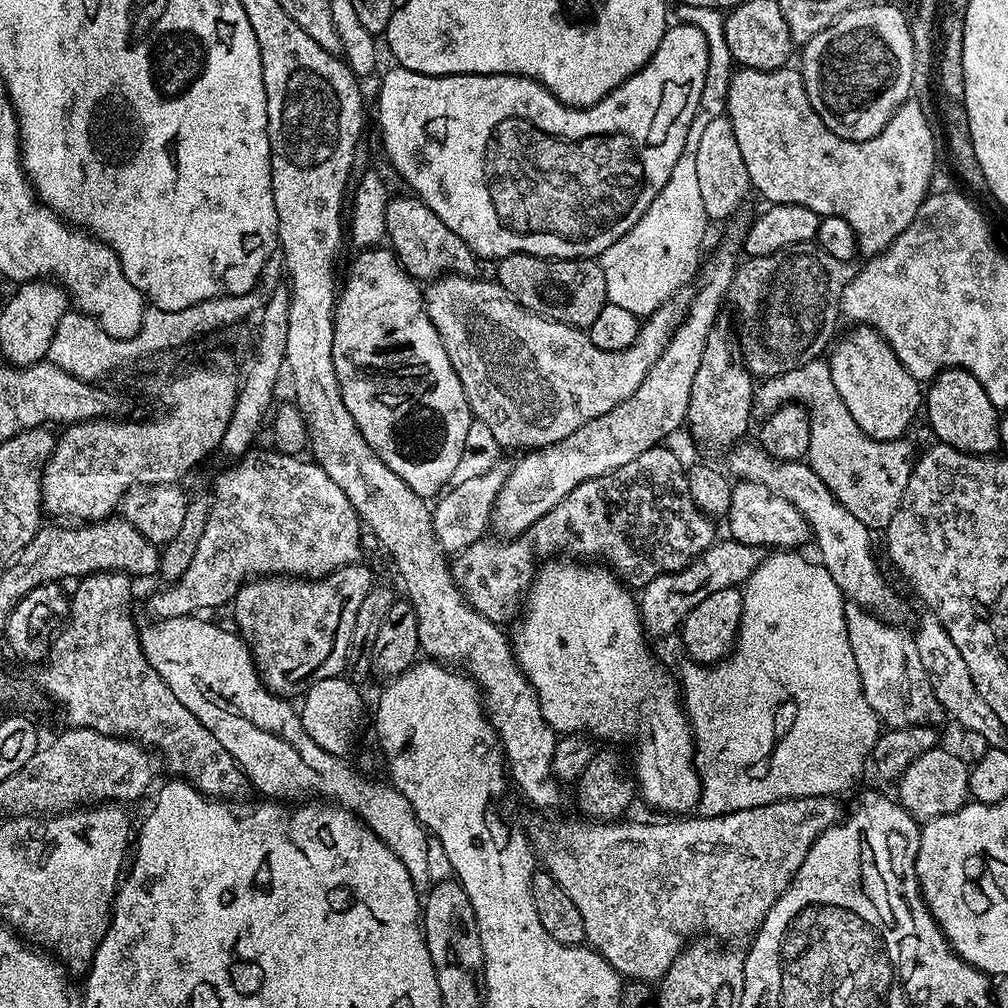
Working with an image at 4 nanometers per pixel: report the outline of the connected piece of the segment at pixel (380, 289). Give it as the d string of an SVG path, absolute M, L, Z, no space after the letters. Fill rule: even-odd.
M391 247L365 248L359 255L360 268L354 269L348 276L348 285L345 288L343 285L339 289L334 313L335 323L332 326L333 368L337 386L340 388L341 400L346 404L346 410L350 412L354 422L358 422L358 430L362 430L362 438L366 438L366 442L370 442L370 446L380 455L382 462L386 462L386 466L390 466L390 470L394 470L394 474L398 474L398 478L402 478L402 482L406 482L406 486L410 486L410 490L414 490L414 494L432 498L443 493L449 487L457 469L458 460L462 458L466 434L474 417L466 394L462 390L462 382L458 382L458 374L454 374L454 366L450 366L450 354L446 354L446 346L442 346L442 338L438 334L434 322L430 322L430 314L424 305L421 285L404 271L404 267L396 259L396 253L392 251Z

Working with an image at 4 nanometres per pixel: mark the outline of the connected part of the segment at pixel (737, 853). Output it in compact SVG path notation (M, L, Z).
M803 796L793 800L770 802L766 806L754 806L746 810L728 812L725 816L696 814L691 818L668 818L665 819L668 820L665 824L643 824L640 820L634 821L633 824L624 824L625 822L540 824L536 828L534 844L539 851L540 848L544 851L543 867L555 878L558 886L562 886L562 890L566 890L566 894L570 894L574 906L578 906L578 910L582 914L582 922L586 925L585 941L599 952L602 959L616 969L621 977L632 982L659 982L664 979L680 952L697 934L707 934L709 937L719 938L724 942L740 942L736 940L742 939L743 936L751 937L760 929L761 922L766 918L766 914L770 914L774 902L778 902L780 895L792 887L792 880L802 866L810 846L814 846L818 837L841 819L842 808L840 812L836 802L830 796Z

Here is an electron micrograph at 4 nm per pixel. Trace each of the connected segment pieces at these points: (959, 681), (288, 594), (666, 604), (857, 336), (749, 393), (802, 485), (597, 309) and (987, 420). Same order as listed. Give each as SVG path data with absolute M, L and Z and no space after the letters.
M924 614L924 617L920 620L920 629L914 632L914 639L918 650L918 658L922 658L922 666L926 666L926 674L930 674L930 686L934 690L941 709L947 715L949 712L952 715L951 719L955 723L961 724L966 730L975 730L976 733L982 734L982 738L986 738L986 742L991 747L1005 747L1004 736L1006 736L1006 730L1002 726L1002 722L998 722L998 714L994 714L994 710L990 710L990 706L986 706L986 698L982 698L982 694L978 694L978 686L974 686L974 678L970 678L970 669L966 666L961 651L954 646L954 641L947 634L942 622L934 615Z
M357 562L355 564L347 564L345 568L340 568L336 572L331 572L329 576L319 576L317 580L306 580L303 578L293 578L290 576L261 576L253 578L247 584L242 585L236 591L236 599L231 605L232 612L236 615L235 627L238 629L239 635L250 645L252 659L256 662L256 670L260 673L260 680L266 687L268 687L275 696L283 696L285 698L299 697L304 694L312 684L320 682L323 679L339 677L346 666L347 651L352 645L351 635L353 633L354 622L357 617L358 608L362 600L366 598L367 594L373 588L374 579L372 579L372 572L364 565L364 562Z
M724 538L712 544L702 556L696 557L682 571L659 575L658 578L652 579L641 589L638 600L645 633L654 640L662 637L663 634L673 635L690 610L694 610L694 606L698 606L704 598L717 590L743 585L765 555L763 549Z
M853 327L853 332L835 345L828 360L834 386L851 417L872 439L894 440L905 435L916 411L922 408L922 384L908 373L883 336L874 328Z
M724 318L717 319L716 327L710 330L706 350L702 354L702 362L698 366L698 374L694 374L694 386L690 386L690 406L687 423L692 424L692 436L700 444L708 448L731 449L745 439L748 423L752 420L752 404L754 408L754 377L742 363L738 355L738 344L732 341L732 332Z
M741 443L727 453L727 456L729 455L727 471L733 477L766 486L766 490L778 494L778 498L786 498L786 502L790 502L798 509L812 530L814 545L816 544L817 550L820 551L819 563L824 565L830 578L834 578L840 591L851 603L861 604L887 624L907 625L908 604L888 585L883 570L876 565L876 556L872 553L874 536L870 529L842 506L842 502L827 488L822 478L814 474L814 470L807 462L776 460L755 443L748 443Z
M510 254L495 261L495 283L502 285L511 300L535 316L588 330L608 303L606 278L599 263L592 258L554 260L547 256Z
M944 368L931 380L926 388L926 412L927 408L928 424L939 443L974 456L987 456L1000 448L998 409L990 402L986 390L982 390L978 378L965 368Z

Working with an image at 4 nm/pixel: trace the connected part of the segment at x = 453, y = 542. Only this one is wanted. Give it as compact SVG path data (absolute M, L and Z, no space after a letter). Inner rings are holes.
M499 462L488 473L482 474L480 477L453 483L435 501L437 504L434 504L431 509L432 530L436 535L437 544L444 549L445 553L463 552L474 542L485 539L492 519L492 507L498 498L498 490L502 490L502 486L506 482L508 469L507 463Z

